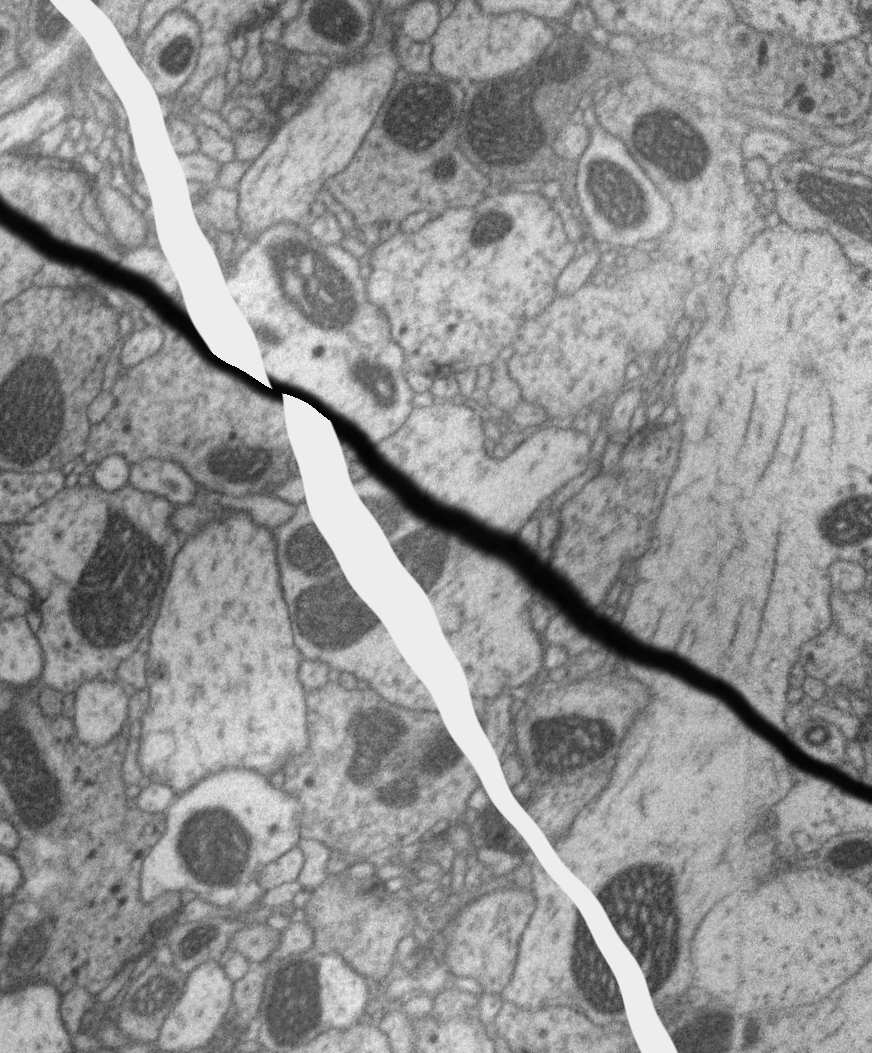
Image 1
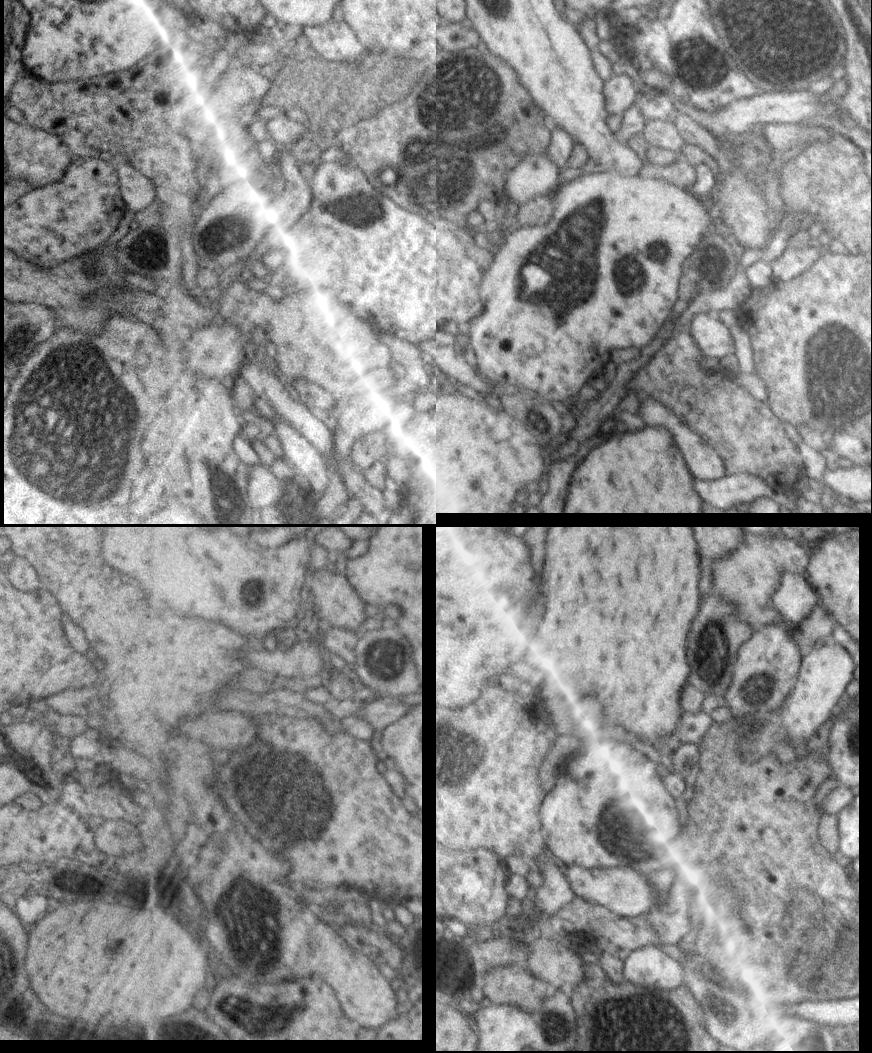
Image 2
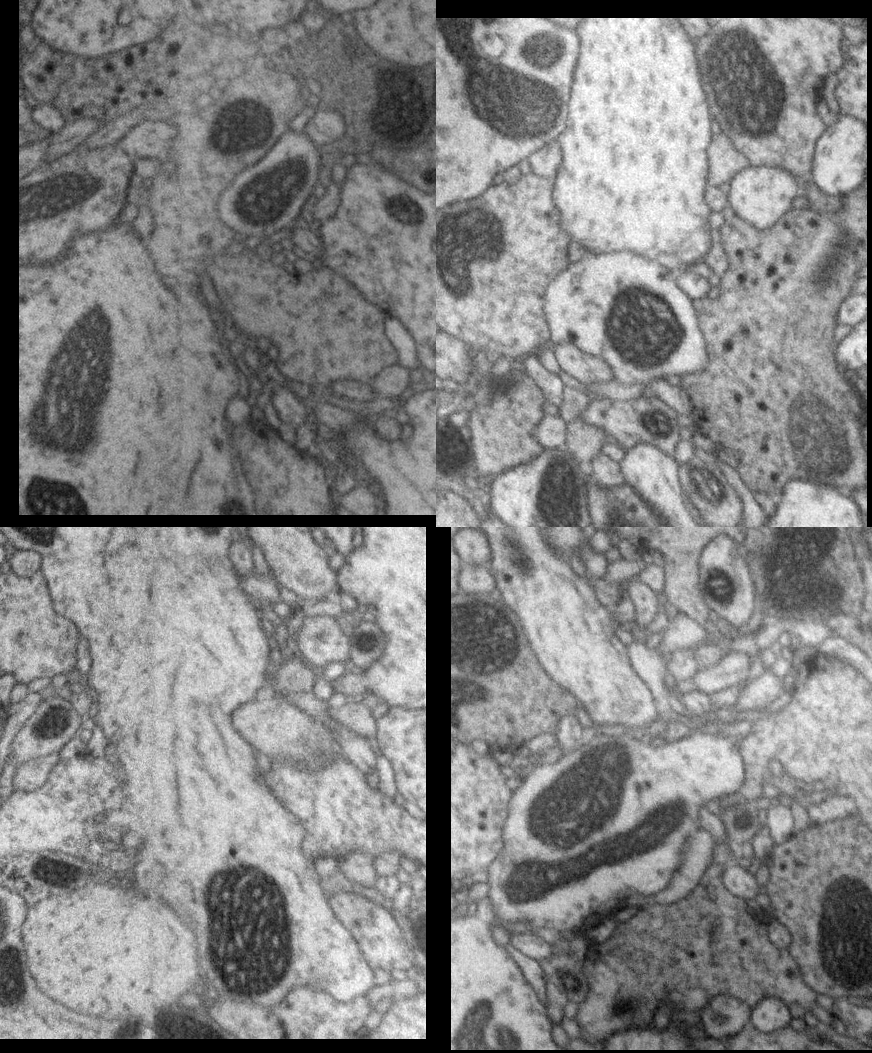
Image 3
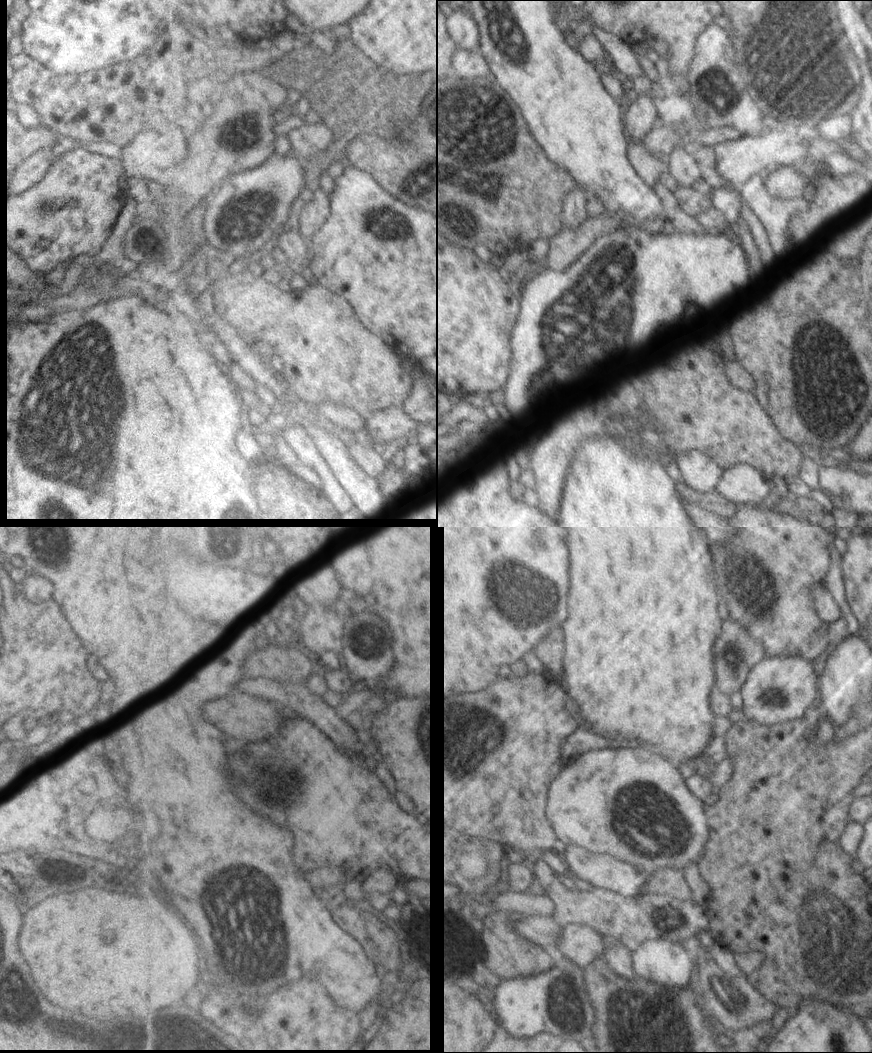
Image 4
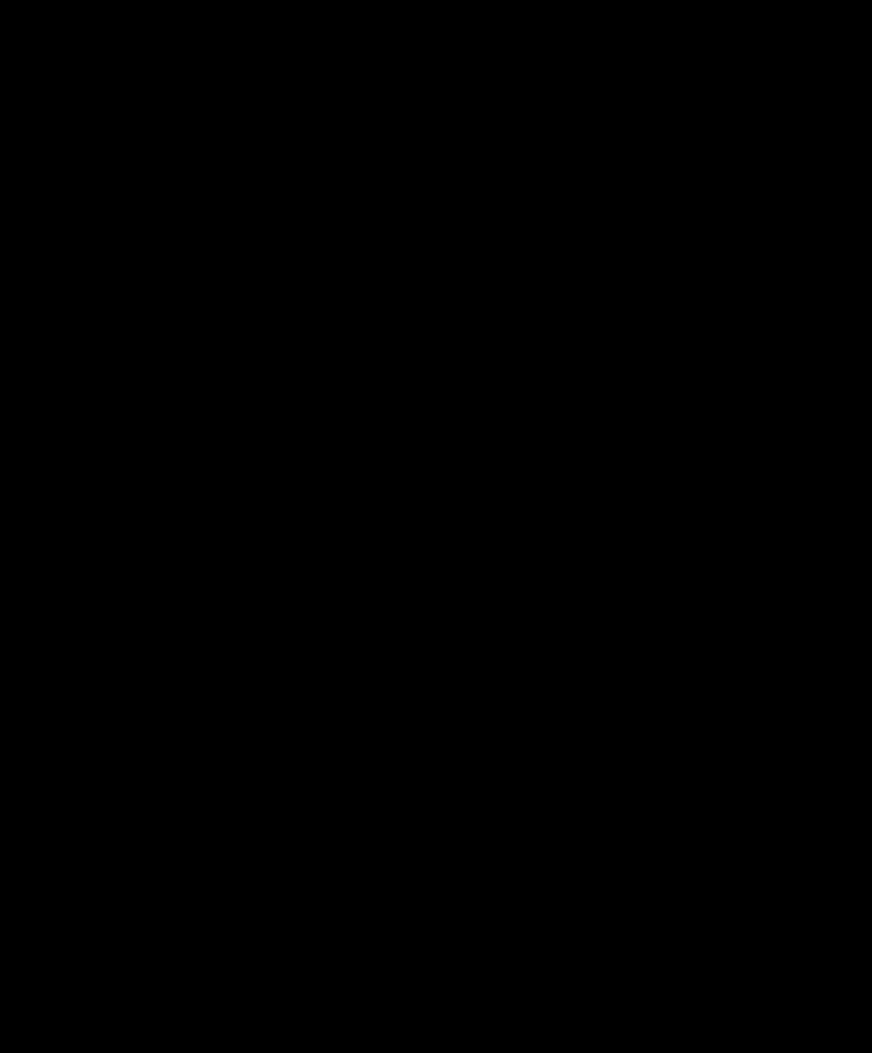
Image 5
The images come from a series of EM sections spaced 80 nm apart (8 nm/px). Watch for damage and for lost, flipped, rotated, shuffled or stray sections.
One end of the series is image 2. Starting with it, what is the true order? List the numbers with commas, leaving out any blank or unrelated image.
2, 4, 3, 1

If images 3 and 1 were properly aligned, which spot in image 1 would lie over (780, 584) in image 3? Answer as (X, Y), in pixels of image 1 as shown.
(83, 83)

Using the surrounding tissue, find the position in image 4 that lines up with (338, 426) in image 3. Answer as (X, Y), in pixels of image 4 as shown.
(343, 456)

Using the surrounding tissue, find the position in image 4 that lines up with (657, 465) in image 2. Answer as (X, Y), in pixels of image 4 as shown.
(646, 458)

